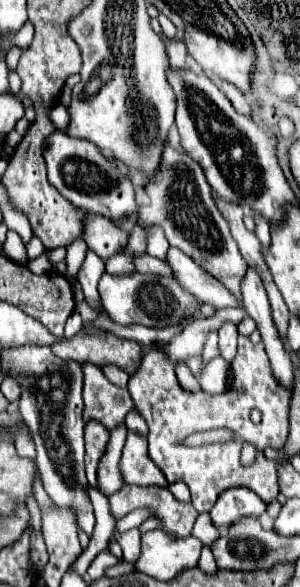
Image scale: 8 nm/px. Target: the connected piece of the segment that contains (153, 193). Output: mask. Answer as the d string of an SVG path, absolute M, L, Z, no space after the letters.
M171 143L165 145L163 161L159 169L159 183L147 183L145 191L151 197L151 205L139 209L139 219L135 221L135 227L129 235L127 251L117 253L105 261L105 271L111 275L117 273L133 273L133 257L137 253L145 253L145 225L161 225L167 241L171 247L181 249L187 253L197 265L213 265L217 269L217 281L221 281L239 301L239 307L243 305L241 297L241 281L247 271L247 263L241 257L237 243L233 241L229 233L229 225L215 207L215 201L211 197L211 187L205 181L205 175L201 173L199 165L177 151Z

